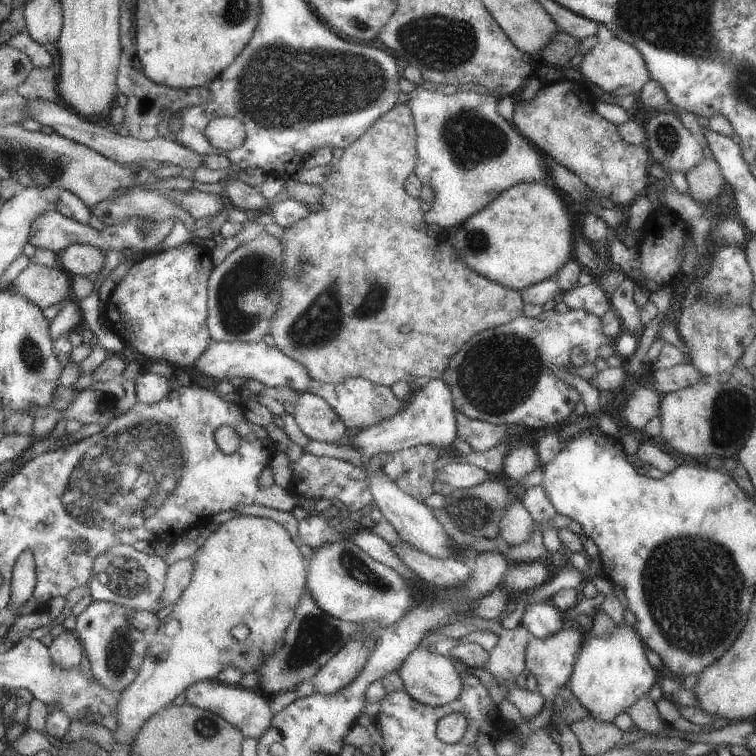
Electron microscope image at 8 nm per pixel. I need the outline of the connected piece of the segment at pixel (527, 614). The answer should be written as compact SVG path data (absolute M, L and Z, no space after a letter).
M549 602L526 607L521 623L528 630L530 637L537 640L545 640L564 631L565 626L569 624L564 615Z

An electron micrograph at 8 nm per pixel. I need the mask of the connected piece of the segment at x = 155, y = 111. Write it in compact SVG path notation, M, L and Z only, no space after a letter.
M121 2L120 41L122 46L119 61L116 85L118 91L122 92L128 99L125 107L124 120L120 126L128 128L128 137L138 141L150 141L156 137L156 127L163 119L170 116L178 116L178 112L191 105L202 105L210 99L207 87L195 87L192 89L174 89L165 85L158 85L144 75L140 60L135 54L135 43L133 40L132 26L132 3L125 5Z

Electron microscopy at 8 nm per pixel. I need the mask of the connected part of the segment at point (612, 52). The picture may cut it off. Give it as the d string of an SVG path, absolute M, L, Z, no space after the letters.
M614 36L613 40L598 42L586 55L576 59L584 85L590 82L602 91L615 96L637 95L651 79L641 52L632 44Z

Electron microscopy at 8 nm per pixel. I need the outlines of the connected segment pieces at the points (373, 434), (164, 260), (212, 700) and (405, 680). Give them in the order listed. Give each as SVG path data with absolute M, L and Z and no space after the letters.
M431 379L430 382L426 382L420 388L420 392L412 394L412 397L405 403L403 411L395 416L356 432L351 446L360 452L363 461L372 459L382 452L395 453L421 445L438 450L453 445L458 428L454 414L453 395L441 379Z
M193 241L141 257L135 266L116 283L104 302L103 317L109 320L110 329L118 334L125 344L136 349L138 354L155 361L167 361L179 371L184 367L194 365L213 342L207 328L207 283L216 266L212 262L211 255L209 243Z
M206 680L192 684L183 694L190 705L218 714L223 720L234 726L245 739L260 739L272 726L275 716L270 710L269 699L257 689L244 689L239 686L225 685L218 680Z
M417 647L398 667L404 691L417 702L432 707L440 707L457 700L462 693L461 672L456 669L452 656L446 658L437 654L433 647L422 649Z

